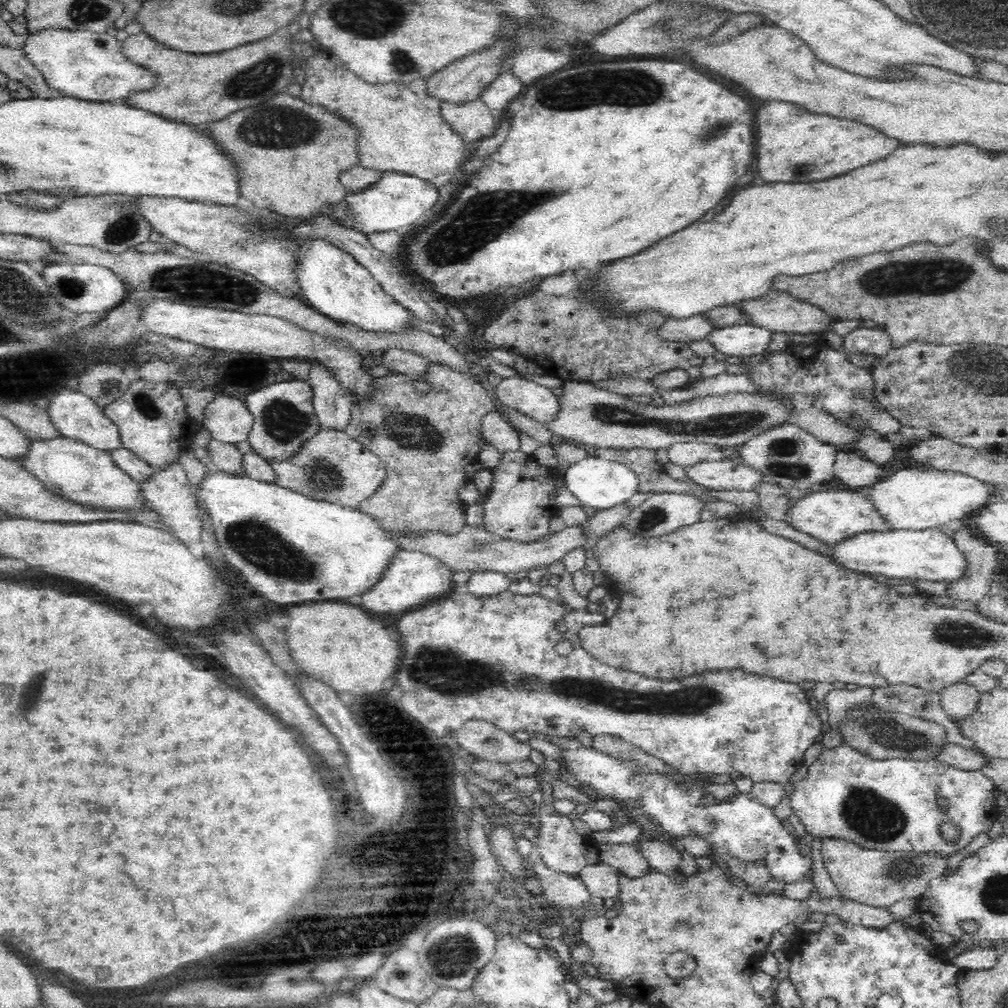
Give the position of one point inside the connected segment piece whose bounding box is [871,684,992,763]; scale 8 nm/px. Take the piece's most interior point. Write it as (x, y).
(906, 698)

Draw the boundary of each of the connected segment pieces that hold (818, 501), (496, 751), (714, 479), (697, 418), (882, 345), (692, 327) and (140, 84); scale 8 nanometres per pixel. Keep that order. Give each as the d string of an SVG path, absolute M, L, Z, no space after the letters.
M816 488L811 494L795 500L788 513L790 524L794 528L824 541L829 546L839 545L858 534L892 530L892 523L880 513L874 499L865 492Z
M470 720L455 732L457 744L470 751L477 758L494 763L530 759L532 747L526 742L518 742L512 734L493 726L484 720Z
M728 458L699 462L694 466L688 466L685 472L692 482L710 490L756 491L764 478L759 470Z
M565 381L560 396L560 414L554 422L546 424L552 434L561 436L565 441L576 442L579 445L591 444L597 448L645 448L660 450L670 448L677 442L695 442L696 444L709 444L718 448L727 449L730 446L740 446L748 439L762 434L769 428L776 428L790 423L793 414L790 399L780 393L768 393L757 390L755 393L733 392L728 394L711 394L694 397L679 403L664 403L664 406L636 402L620 394L612 394L594 388L585 381Z
M858 327L844 336L845 351L848 353L874 354L877 357L886 356L891 350L889 334L883 330Z
M693 315L689 318L671 318L660 326L659 335L672 341L692 343L704 339L716 330L716 325L705 315Z
M48 27L29 33L24 41L25 57L44 75L46 82L66 97L87 101L121 102L128 94L153 85L153 75L130 62L120 52L114 34Z

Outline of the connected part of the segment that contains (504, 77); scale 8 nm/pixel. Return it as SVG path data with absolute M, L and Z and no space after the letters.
M508 71L502 73L492 86L481 95L482 100L488 105L491 113L496 117L498 128L501 127L501 117L507 113L506 106L516 98L521 98L522 90L525 88L522 79Z

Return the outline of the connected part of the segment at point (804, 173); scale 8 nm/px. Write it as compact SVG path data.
M770 102L756 114L756 172L760 182L812 182L886 158L900 143L861 122L810 114L792 102Z

